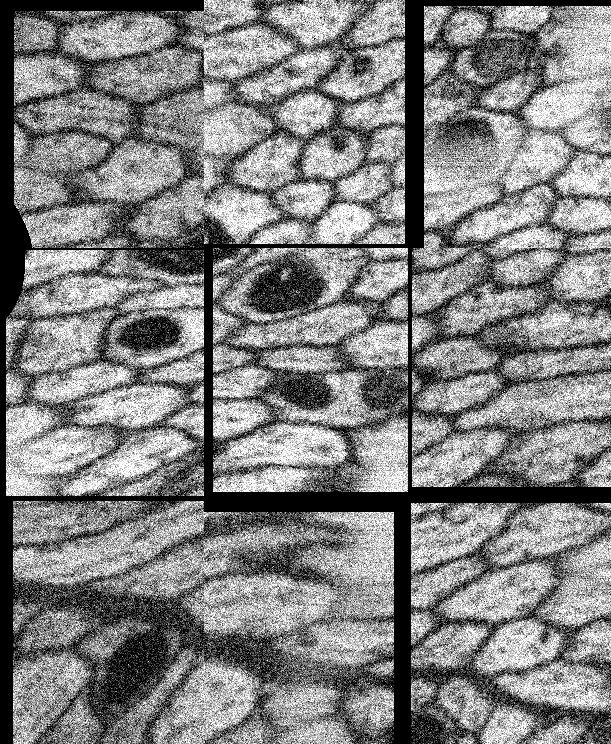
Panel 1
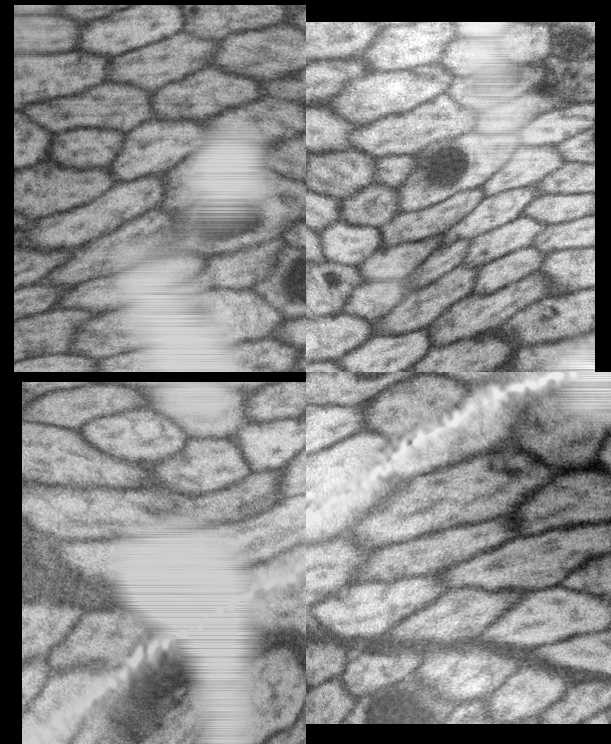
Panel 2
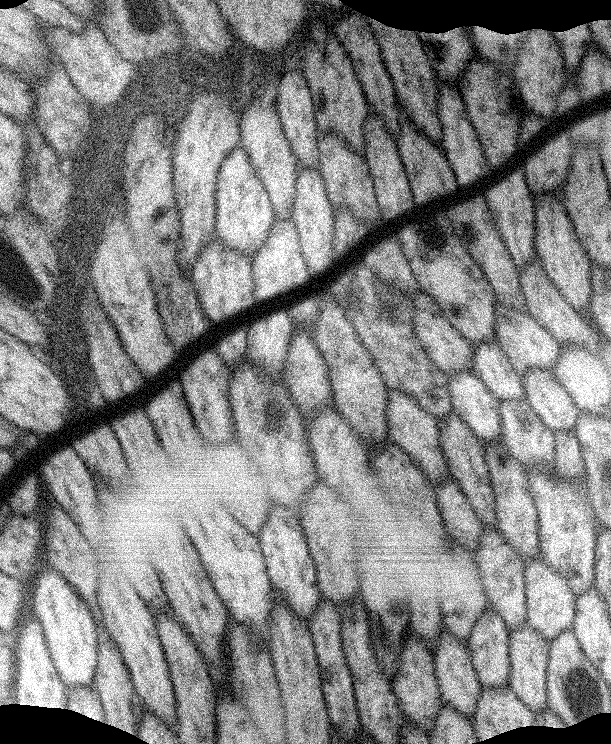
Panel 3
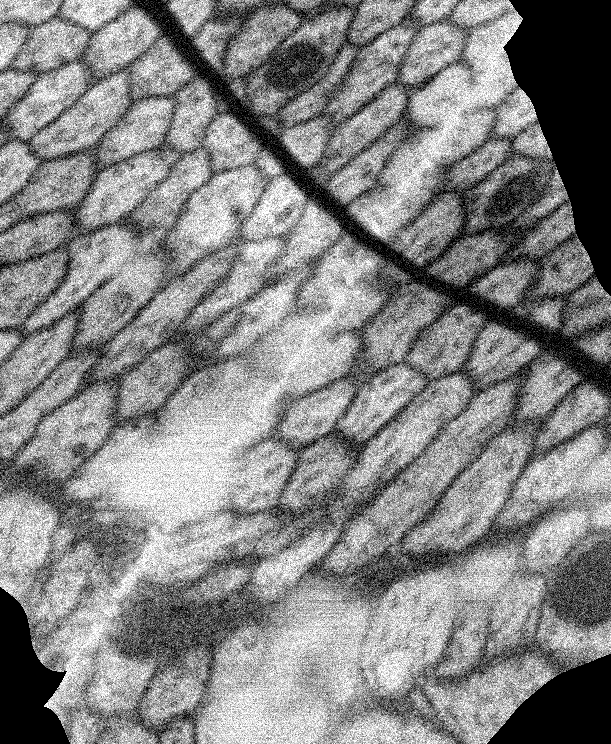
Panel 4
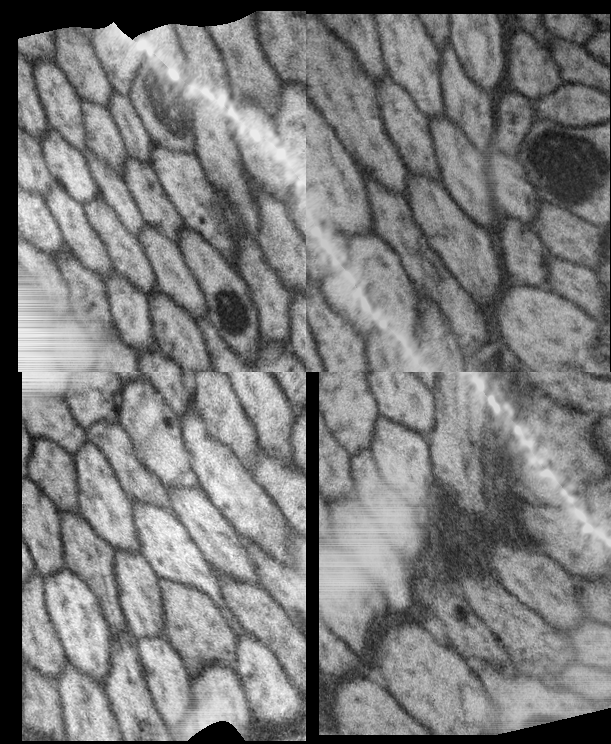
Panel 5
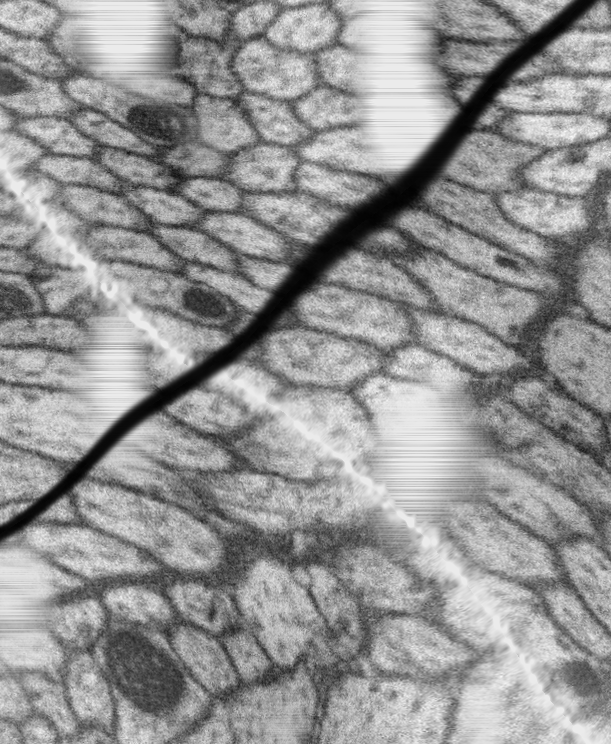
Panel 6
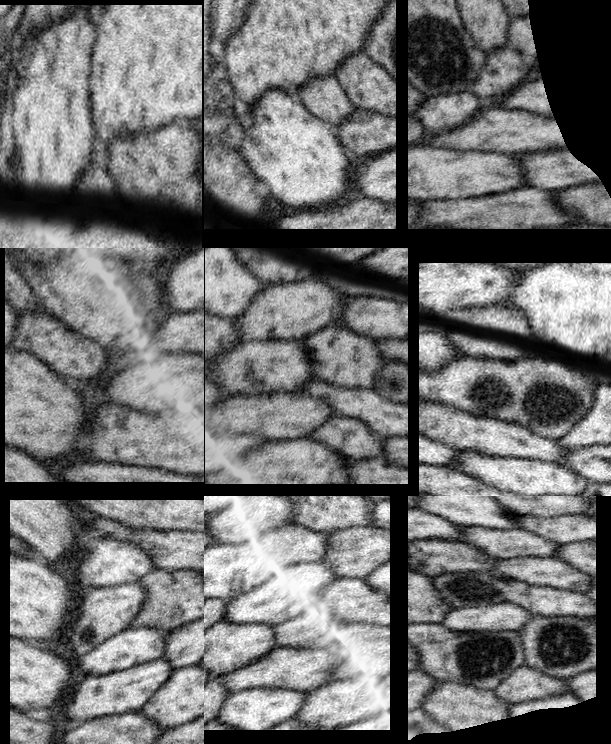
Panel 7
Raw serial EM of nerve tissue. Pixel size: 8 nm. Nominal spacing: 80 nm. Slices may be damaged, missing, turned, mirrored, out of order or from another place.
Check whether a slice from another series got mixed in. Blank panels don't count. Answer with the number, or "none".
none

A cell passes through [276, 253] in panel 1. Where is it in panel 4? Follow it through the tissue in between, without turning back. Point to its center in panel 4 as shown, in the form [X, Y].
[282, 203]

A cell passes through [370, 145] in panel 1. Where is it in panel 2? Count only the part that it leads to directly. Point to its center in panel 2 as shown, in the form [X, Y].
[394, 170]

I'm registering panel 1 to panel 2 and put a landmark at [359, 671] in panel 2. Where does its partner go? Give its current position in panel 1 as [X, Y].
[382, 694]

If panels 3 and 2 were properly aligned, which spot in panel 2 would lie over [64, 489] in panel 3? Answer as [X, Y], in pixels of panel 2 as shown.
[410, 604]

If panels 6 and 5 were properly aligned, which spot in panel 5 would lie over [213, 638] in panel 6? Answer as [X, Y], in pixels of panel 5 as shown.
[535, 238]

